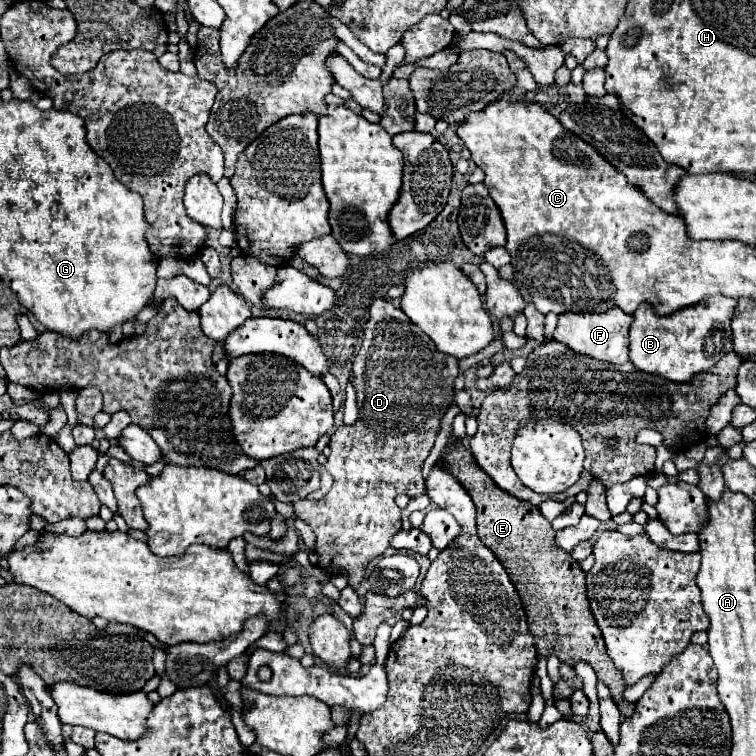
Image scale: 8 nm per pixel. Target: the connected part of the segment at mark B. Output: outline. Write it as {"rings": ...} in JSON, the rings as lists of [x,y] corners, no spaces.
{"rings":[[[726,296],[706,298],[682,308],[672,316],[658,316],[650,304],[640,304],[630,328],[630,362],[648,374],[664,376],[672,382],[690,382],[702,370],[712,368],[724,354],[732,352],[732,314],[738,300]]]}

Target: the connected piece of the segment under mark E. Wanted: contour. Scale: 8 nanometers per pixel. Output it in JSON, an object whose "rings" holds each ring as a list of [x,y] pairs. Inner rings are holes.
{"rings":[[[466,440],[450,442],[448,450],[444,452],[444,464],[450,472],[454,472],[456,480],[464,486],[476,506],[476,526],[482,544],[488,546],[502,562],[514,588],[520,594],[538,656],[556,656],[562,664],[568,666],[578,662],[590,664],[596,670],[598,680],[608,686],[622,716],[630,718],[636,704],[630,704],[624,698],[626,684],[622,672],[608,656],[604,636],[592,616],[590,600],[586,596],[586,574],[568,552],[562,552],[556,546],[556,532],[550,522],[540,514],[538,506],[516,500],[498,488],[494,480],[490,480],[490,476],[486,476],[486,472],[482,472],[482,468],[476,464]]]}

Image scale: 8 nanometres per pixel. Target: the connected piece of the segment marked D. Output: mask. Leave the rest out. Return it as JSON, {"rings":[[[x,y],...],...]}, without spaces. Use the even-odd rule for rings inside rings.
{"rings":[[[376,300],[370,306],[370,320],[366,322],[362,348],[350,378],[356,388],[358,418],[352,426],[340,426],[330,438],[332,454],[324,466],[334,484],[322,500],[304,498],[294,502],[296,516],[316,534],[318,566],[330,576],[346,576],[348,586],[354,590],[358,590],[368,564],[376,556],[382,556],[390,546],[390,538],[402,530],[402,510],[396,506],[394,498],[398,494],[410,498],[424,494],[424,478],[420,470],[434,446],[440,420],[454,400],[454,380],[458,374],[458,360],[438,352],[434,342],[400,308],[394,308],[388,300]]]}

